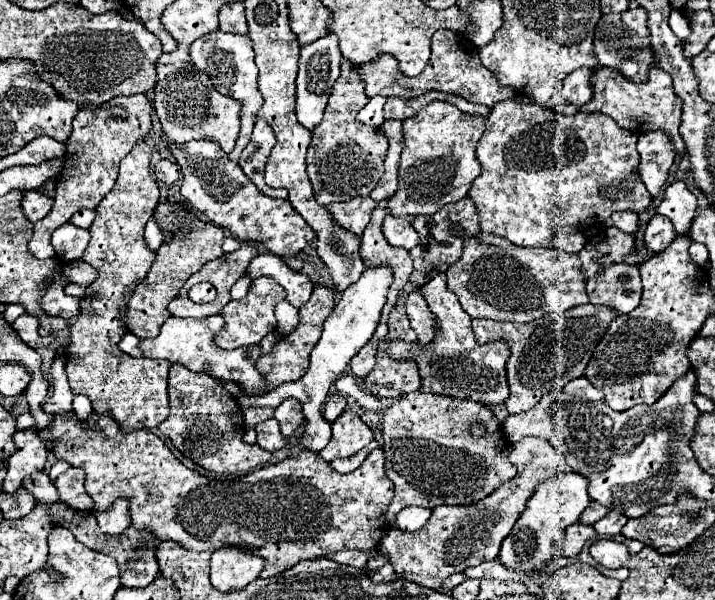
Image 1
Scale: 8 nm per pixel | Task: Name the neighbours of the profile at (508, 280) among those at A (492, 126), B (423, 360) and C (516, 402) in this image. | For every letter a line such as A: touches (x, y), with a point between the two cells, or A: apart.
A: touches (515, 243)
B: touches (457, 297)
C: touches (532, 319)

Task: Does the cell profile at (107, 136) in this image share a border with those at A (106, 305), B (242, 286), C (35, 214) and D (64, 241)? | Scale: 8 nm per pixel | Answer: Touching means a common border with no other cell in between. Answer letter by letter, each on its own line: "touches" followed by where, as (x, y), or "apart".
A: touches (118, 171)
B: apart
C: touches (46, 213)
D: touches (51, 236)

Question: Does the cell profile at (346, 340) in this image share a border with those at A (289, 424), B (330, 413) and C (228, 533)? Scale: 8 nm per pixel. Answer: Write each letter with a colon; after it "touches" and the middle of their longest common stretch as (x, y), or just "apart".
A: touches (302, 409)
B: touches (322, 410)
C: touches (309, 450)

